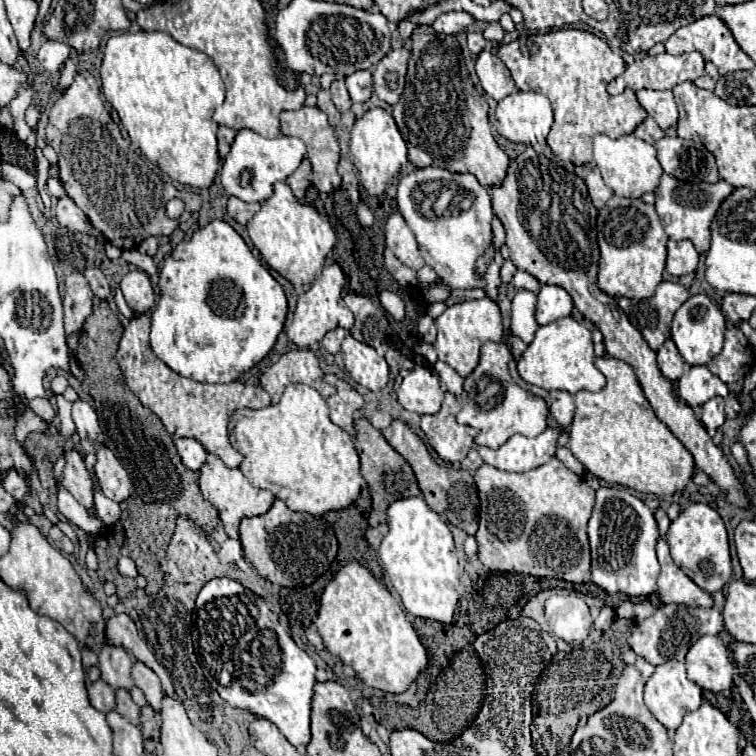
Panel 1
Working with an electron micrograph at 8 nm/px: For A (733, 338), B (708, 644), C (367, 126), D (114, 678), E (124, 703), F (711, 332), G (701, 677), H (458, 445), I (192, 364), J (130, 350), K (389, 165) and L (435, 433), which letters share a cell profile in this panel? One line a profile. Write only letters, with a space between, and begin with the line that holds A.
A
B G
C K
D
E
F
H L
I
J

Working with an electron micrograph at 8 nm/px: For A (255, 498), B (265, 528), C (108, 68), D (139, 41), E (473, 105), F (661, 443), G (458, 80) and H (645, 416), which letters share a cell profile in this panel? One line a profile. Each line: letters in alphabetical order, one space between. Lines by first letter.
A
B
C D
E G
F H

